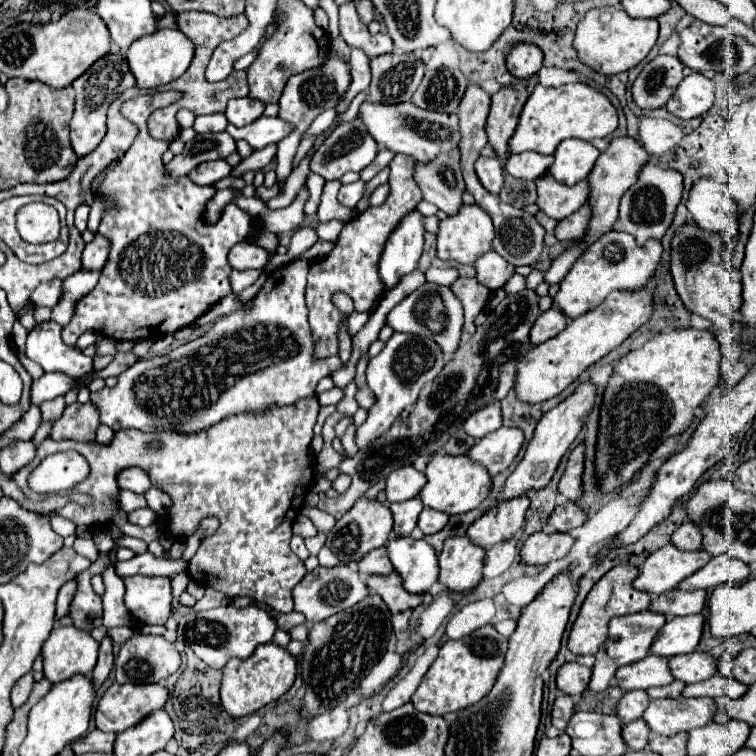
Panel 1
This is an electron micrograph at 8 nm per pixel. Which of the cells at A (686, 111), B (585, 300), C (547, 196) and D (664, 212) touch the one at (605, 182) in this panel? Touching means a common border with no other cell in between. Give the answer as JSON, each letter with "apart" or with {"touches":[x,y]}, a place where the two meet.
{"A":"apart","B":{"touches":[599,237]},"C":{"touches":[589,188]},"D":{"touches":[624,193]}}

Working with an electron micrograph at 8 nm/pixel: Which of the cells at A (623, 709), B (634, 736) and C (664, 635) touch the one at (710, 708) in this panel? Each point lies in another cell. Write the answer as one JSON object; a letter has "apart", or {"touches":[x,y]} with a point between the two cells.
{"A":{"touches":[646,708]},"B":{"touches":[647,724]},"C":"apart"}

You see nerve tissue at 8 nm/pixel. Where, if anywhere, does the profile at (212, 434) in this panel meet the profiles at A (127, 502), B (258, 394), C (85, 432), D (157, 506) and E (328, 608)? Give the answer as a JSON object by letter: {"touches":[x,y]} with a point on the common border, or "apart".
{"A":{"touches":[119,498]},"B":{"touches":[215,423]},"C":{"touches":[71,439]},"D":{"touches":[167,494]},"E":{"touches":[292,590]}}

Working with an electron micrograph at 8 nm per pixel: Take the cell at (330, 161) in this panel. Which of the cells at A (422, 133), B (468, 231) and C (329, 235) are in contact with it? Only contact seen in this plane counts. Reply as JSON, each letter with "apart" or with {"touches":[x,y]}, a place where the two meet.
{"A":{"touches":[369,131]},"B":"apart","C":"apart"}

